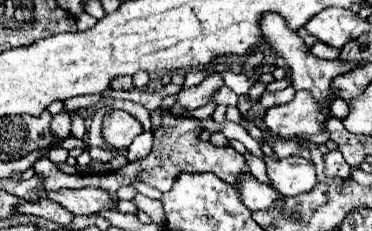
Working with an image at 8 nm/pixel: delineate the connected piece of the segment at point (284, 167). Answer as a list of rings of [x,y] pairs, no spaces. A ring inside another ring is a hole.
[[[262,157],[268,167],[268,177],[272,179],[272,187],[282,195],[300,195],[318,183],[316,167],[312,161],[304,157],[286,157],[272,161],[270,157]]]

